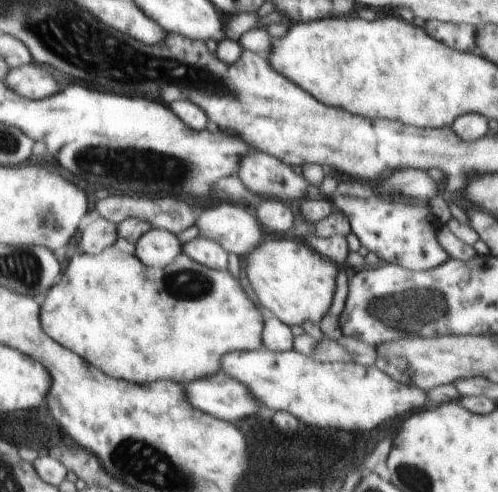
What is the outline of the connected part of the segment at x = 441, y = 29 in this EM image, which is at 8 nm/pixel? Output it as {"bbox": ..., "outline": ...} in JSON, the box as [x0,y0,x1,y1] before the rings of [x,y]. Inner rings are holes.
{"bbox":[423,20,477,50],"outline":[[[427,20],[423,26],[431,38],[439,38],[439,42],[455,46],[455,50],[477,50],[473,42],[475,28],[469,24],[443,24],[437,20]]]}

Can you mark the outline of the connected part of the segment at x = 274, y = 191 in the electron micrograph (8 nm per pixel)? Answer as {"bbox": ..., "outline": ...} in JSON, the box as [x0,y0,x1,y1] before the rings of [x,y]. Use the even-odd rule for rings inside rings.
{"bbox":[239,152,323,200],"outline":[[[247,152],[243,158],[239,158],[239,180],[243,186],[255,196],[261,194],[265,199],[279,199],[279,200],[323,200],[323,196],[319,194],[317,186],[309,186],[305,182],[305,178],[301,174],[295,174],[297,170],[289,168],[287,164],[279,162],[273,156],[261,154],[261,152]]]}

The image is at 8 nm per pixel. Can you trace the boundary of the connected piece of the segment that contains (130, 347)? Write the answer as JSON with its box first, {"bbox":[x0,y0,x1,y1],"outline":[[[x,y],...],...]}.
{"bbox":[39,240,265,384],"outline":[[[123,240],[95,256],[71,256],[61,280],[47,290],[39,309],[43,330],[55,342],[98,367],[103,374],[143,384],[156,380],[187,384],[219,373],[219,358],[227,352],[255,352],[263,348],[261,332],[265,315],[261,315],[240,286],[239,278],[234,278],[227,268],[213,270],[181,253],[167,266],[156,269],[155,280],[155,270],[141,262],[135,254],[135,242]]]}

